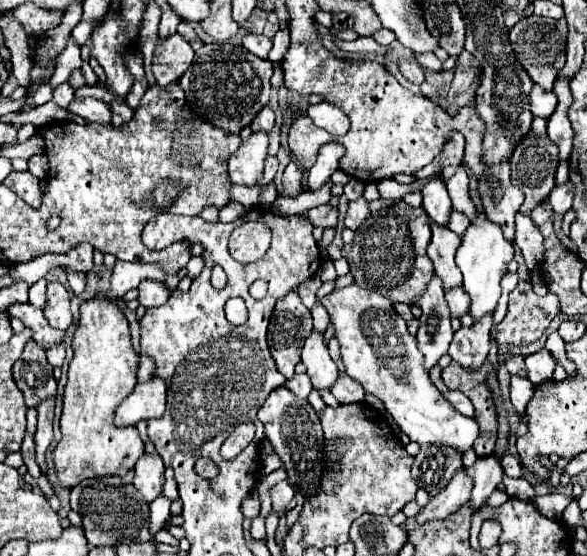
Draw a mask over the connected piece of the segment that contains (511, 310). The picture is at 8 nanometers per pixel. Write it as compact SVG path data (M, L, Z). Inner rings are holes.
M520 281L516 285L516 289L510 293L510 303L508 303L508 313L506 317L492 329L492 339L498 345L500 353L508 353L508 345L530 345L534 341L538 341L542 337L542 333L546 331L546 327L550 325L550 321L558 315L560 311L560 301L548 293L544 297L538 297L532 291L532 285L528 281Z

